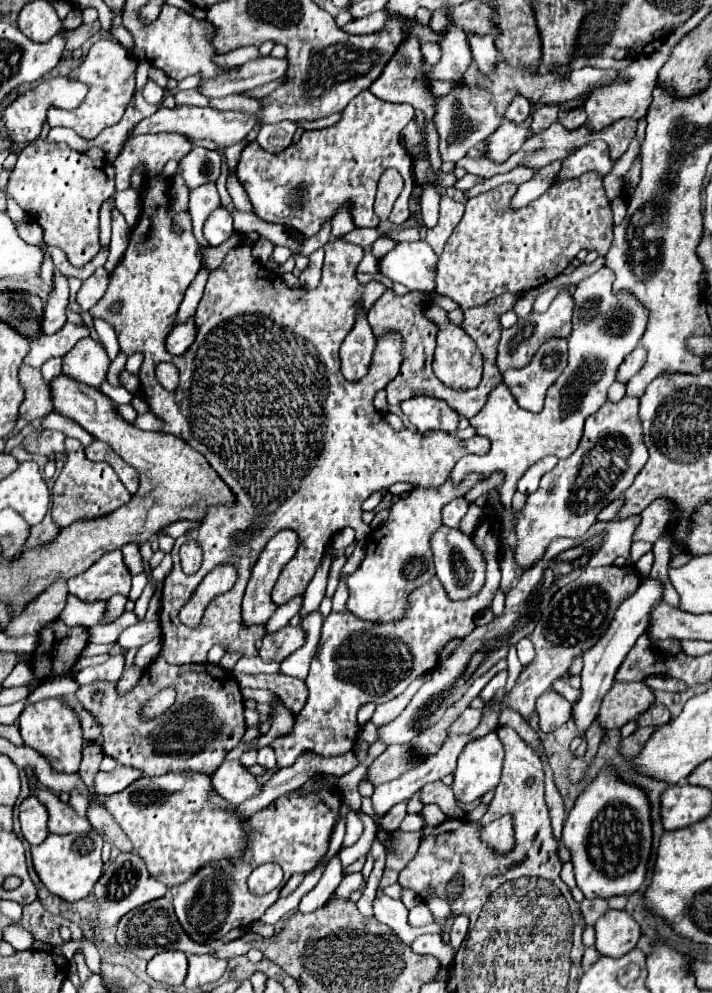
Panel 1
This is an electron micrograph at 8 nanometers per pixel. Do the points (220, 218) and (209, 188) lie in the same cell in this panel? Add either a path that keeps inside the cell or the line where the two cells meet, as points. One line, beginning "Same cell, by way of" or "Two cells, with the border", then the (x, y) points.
Two cells, with the border (211, 246), (206, 242), (202, 228), (207, 217), (221, 206)

